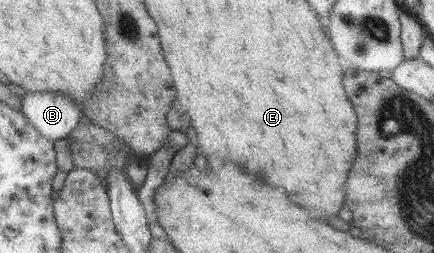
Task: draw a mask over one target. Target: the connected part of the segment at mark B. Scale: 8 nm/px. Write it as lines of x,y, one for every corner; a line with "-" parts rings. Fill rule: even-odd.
36,91
27,93
21,97
20,111
28,120
28,123
36,129
36,131
49,139
50,141
65,139
65,137
78,125
80,118
83,116
81,106
74,101
70,101
70,97
64,97
60,93
52,93
52,91

